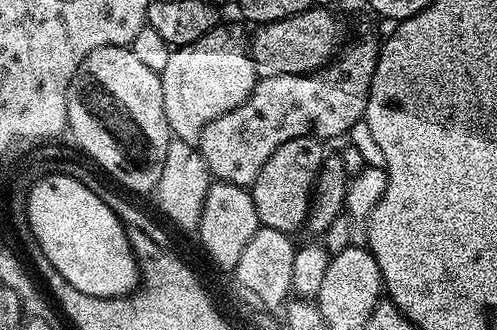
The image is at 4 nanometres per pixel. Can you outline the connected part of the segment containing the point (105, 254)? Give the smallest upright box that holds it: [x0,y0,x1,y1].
[27,175,138,298]

